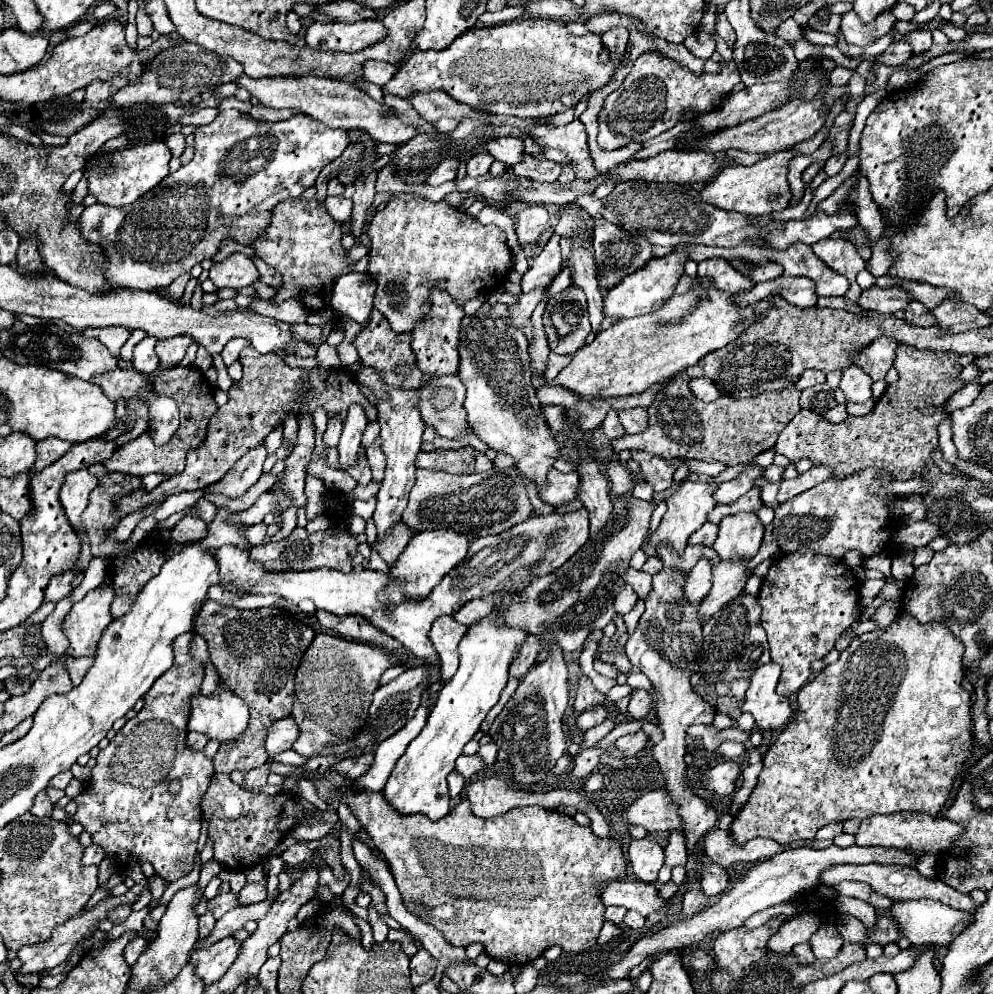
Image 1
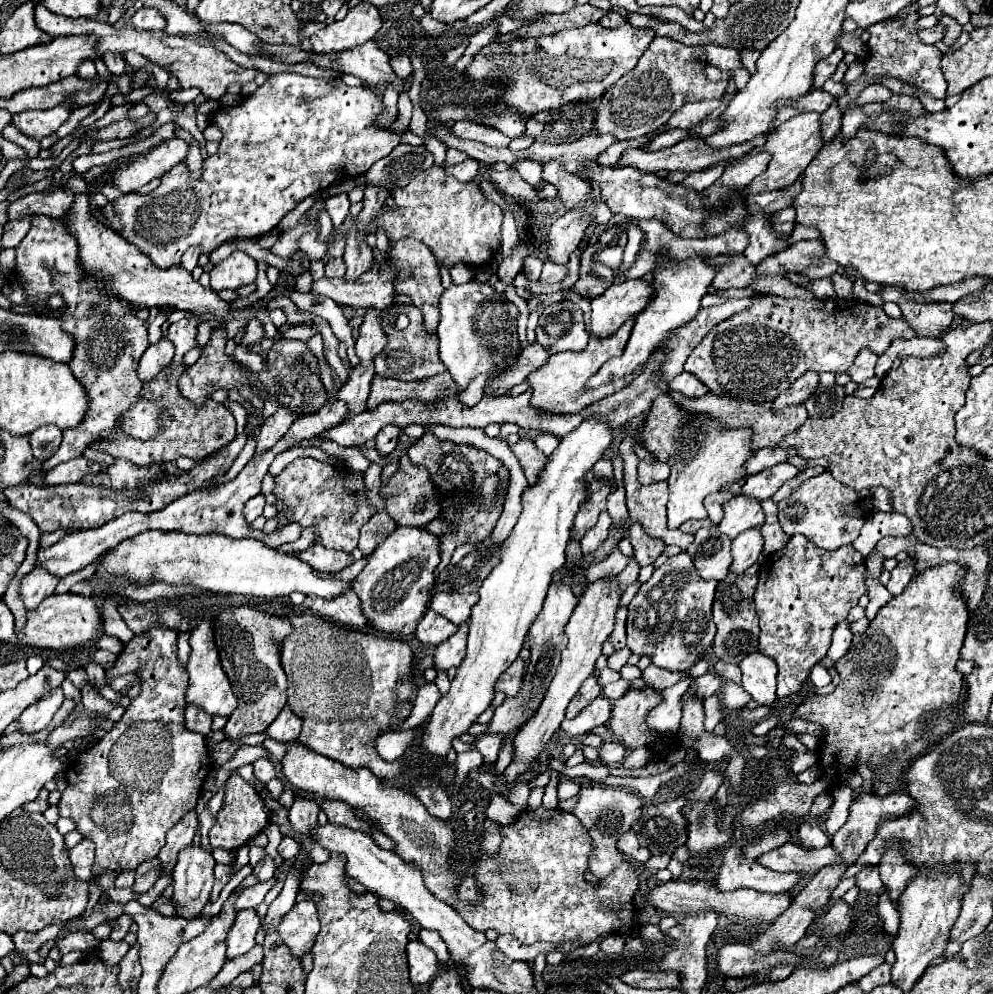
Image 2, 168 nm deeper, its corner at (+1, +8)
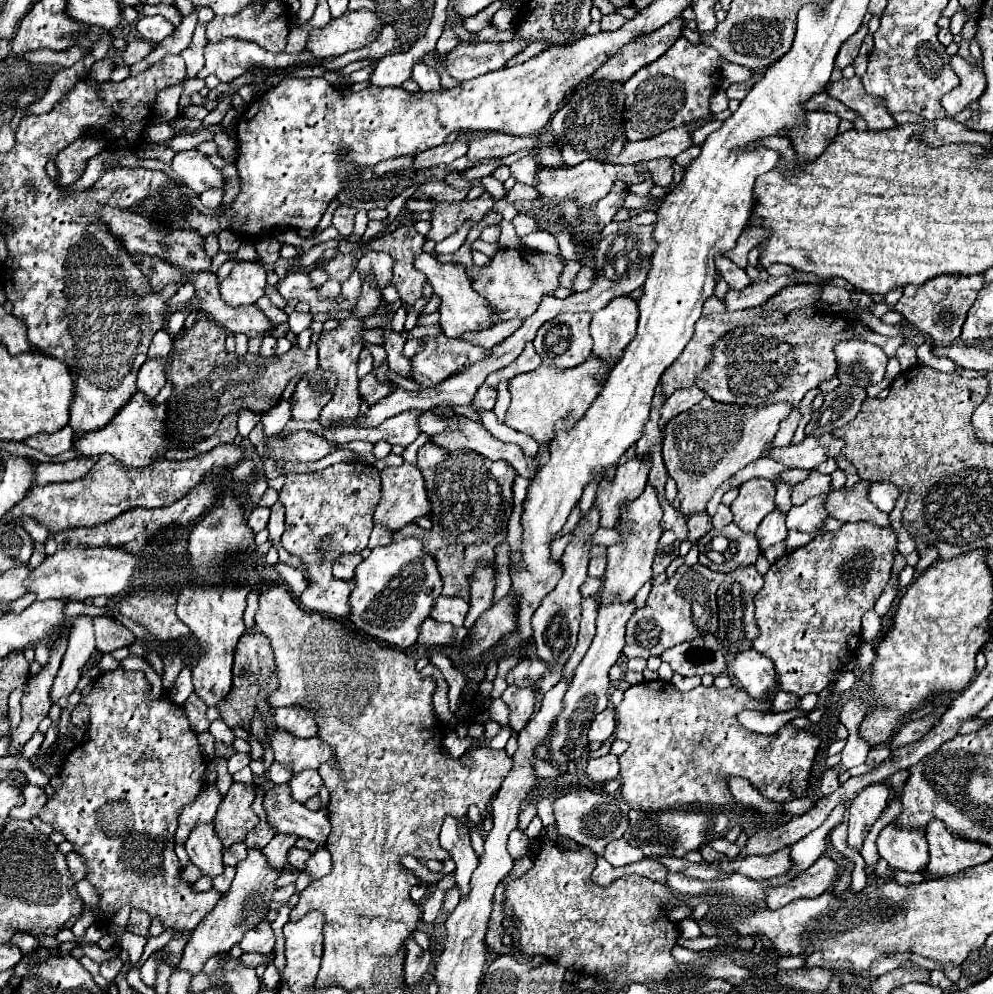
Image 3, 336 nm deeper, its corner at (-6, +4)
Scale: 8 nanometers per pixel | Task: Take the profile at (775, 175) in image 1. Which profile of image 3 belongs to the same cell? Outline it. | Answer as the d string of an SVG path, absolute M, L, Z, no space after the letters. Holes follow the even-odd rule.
M823 111L807 113L807 125L795 127L790 133L790 139L797 153L795 167L815 161L823 153L823 149L829 147L829 143L837 135L839 121L841 119L833 113Z

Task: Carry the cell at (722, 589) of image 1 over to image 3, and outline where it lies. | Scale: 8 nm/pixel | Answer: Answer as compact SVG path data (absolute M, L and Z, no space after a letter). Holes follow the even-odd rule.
M775 509L773 513L769 513L765 517L765 521L761 521L759 529L757 529L757 541L761 545L761 551L765 551L771 545L777 545L781 541L785 541L787 537L787 527L785 527L785 515Z

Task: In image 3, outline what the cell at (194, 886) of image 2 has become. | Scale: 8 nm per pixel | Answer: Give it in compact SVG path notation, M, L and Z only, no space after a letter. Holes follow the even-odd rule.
M213 823L197 825L191 831L185 849L191 857L191 863L201 869L203 877L217 877L223 873L223 845L215 837Z

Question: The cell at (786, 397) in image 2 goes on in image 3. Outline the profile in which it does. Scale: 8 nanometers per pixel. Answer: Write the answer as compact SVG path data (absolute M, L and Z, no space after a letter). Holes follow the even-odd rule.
M793 407L793 413L789 413L789 417L785 417L785 421L781 421L781 427L779 427L779 431L777 431L775 439L773 439L771 449L789 445L793 433L795 433L795 429L797 429L797 425L799 425L799 421L801 421L801 409L799 409L799 407Z

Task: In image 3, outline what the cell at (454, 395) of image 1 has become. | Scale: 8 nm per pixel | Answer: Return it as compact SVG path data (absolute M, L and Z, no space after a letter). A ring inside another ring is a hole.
M373 373L365 375L359 383L359 395L369 403L377 403L381 397L387 397L395 389L395 383L391 381L379 381Z

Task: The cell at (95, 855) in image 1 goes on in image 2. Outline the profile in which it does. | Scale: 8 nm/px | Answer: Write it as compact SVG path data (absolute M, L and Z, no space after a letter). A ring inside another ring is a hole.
M82 839L76 847L70 849L70 861L78 879L92 879L90 865L94 863L94 843Z

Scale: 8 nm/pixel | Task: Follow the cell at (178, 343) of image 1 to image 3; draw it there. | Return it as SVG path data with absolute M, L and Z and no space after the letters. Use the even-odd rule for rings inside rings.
M155 357L143 363L137 377L137 387L139 391L145 393L147 399L155 399L155 395L167 383L167 365L169 365L169 357Z

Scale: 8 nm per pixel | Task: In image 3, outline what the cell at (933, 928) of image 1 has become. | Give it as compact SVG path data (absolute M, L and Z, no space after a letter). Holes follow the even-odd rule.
M887 825L877 837L879 855L889 863L895 871L917 873L923 871L929 863L927 839L923 829L899 829L895 825Z

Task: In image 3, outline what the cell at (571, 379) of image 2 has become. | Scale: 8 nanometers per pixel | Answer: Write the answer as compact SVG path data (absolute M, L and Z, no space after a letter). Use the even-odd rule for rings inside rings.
M595 355L589 357L589 361L577 365L577 369L549 369L547 365L539 365L535 371L521 373L509 381L509 393L511 393L511 405L507 409L505 425L509 425L515 431L531 435L539 445L549 445L555 437L557 423L561 419L567 421L567 425L581 419L581 413L589 409L589 405L595 401L597 393L603 389L605 377L611 371L615 361L599 359Z

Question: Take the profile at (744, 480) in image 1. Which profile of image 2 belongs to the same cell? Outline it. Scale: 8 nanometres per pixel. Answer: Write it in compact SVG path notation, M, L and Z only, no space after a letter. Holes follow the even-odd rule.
M764 447L760 451L756 451L750 461L746 461L746 475L754 475L760 473L768 467L774 467L778 463L788 461L790 457L796 455L796 449L784 449L784 447Z

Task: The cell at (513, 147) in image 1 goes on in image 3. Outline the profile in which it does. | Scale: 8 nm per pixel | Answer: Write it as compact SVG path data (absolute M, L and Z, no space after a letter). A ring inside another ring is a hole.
M459 135L459 139L455 139L453 143L445 143L441 147L433 147L425 153L419 153L419 155L415 155L417 157L415 161L419 161L417 167L431 169L435 165L449 165L451 161L455 161L467 153L467 143L469 143L467 135Z

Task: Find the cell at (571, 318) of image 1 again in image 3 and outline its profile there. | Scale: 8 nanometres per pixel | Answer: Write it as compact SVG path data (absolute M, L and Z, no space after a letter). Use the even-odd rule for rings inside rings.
M565 313L541 325L533 343L543 363L559 369L583 363L593 349L589 323L591 313Z

